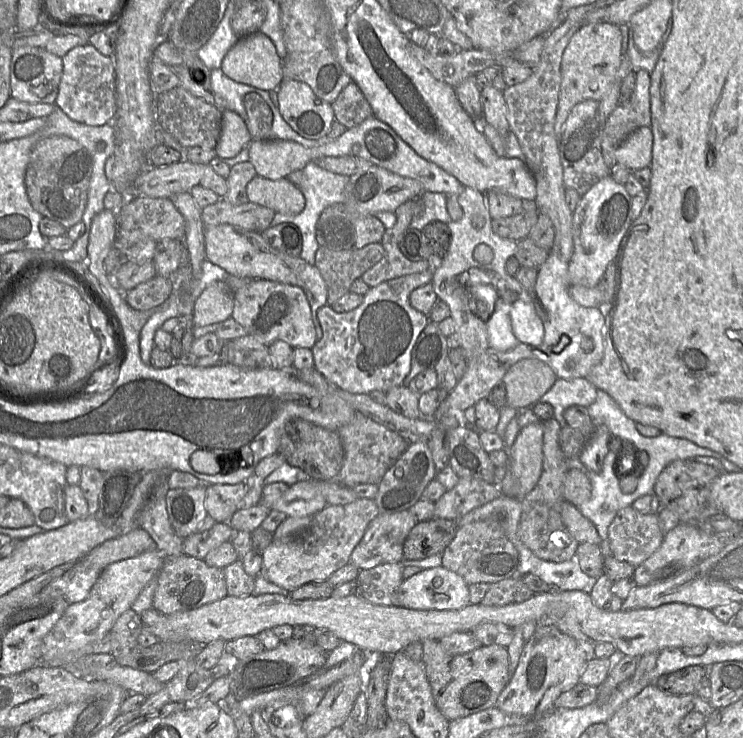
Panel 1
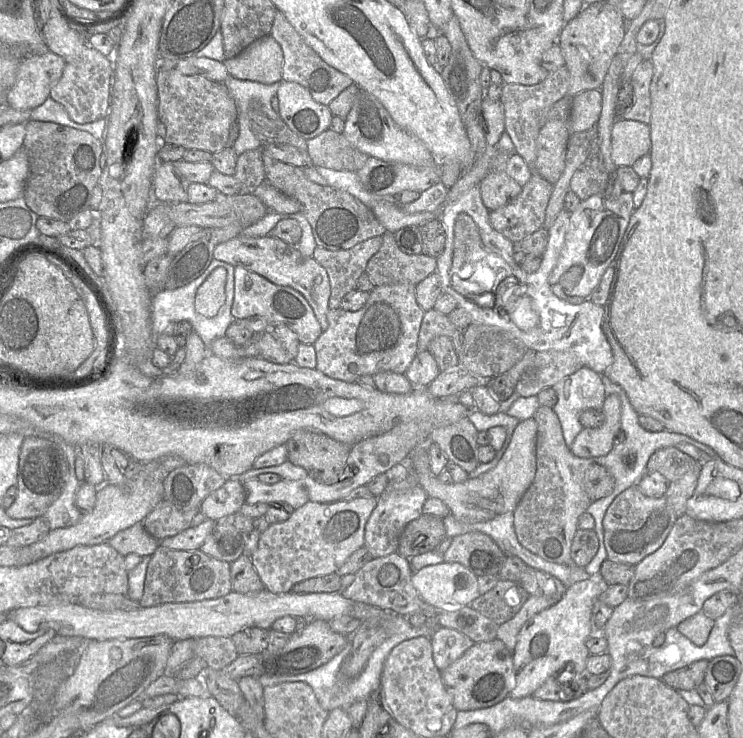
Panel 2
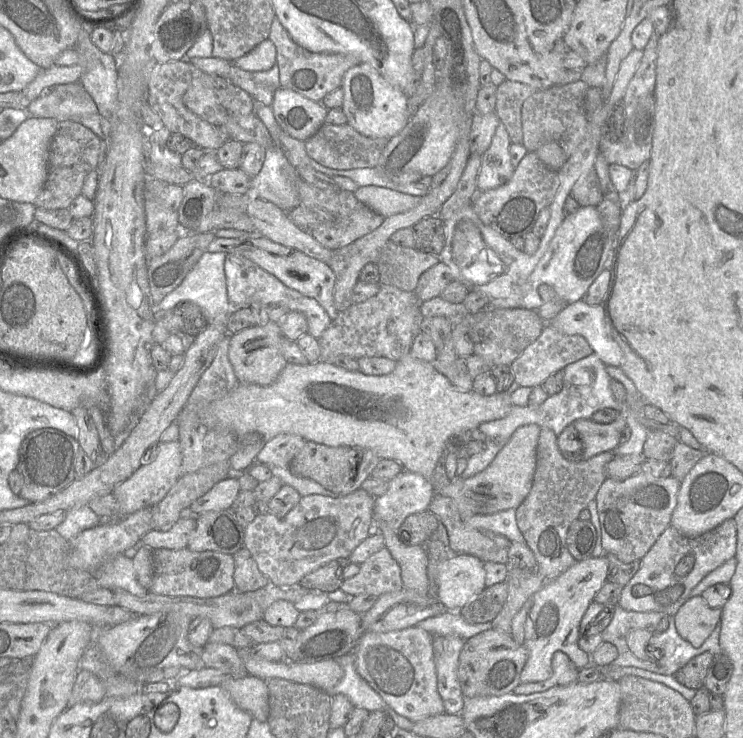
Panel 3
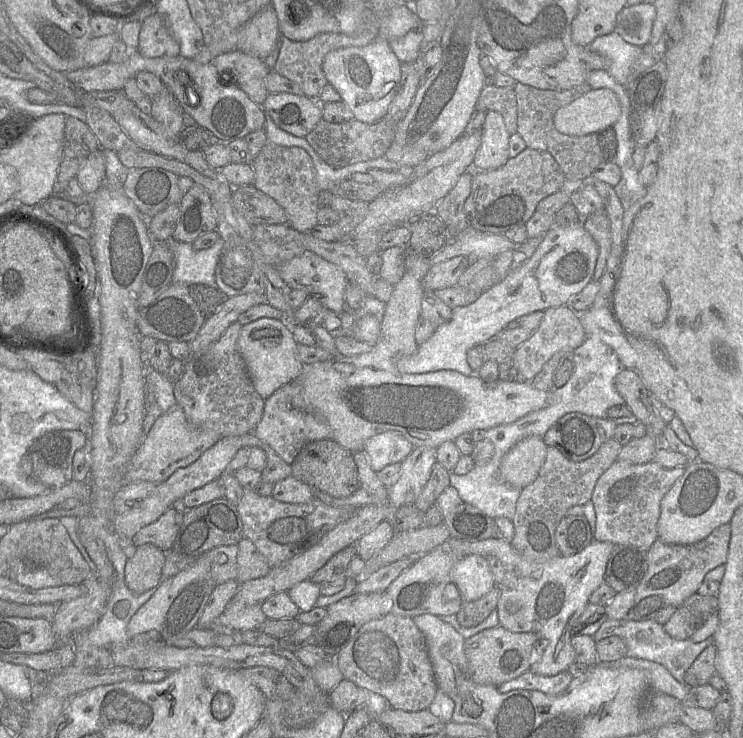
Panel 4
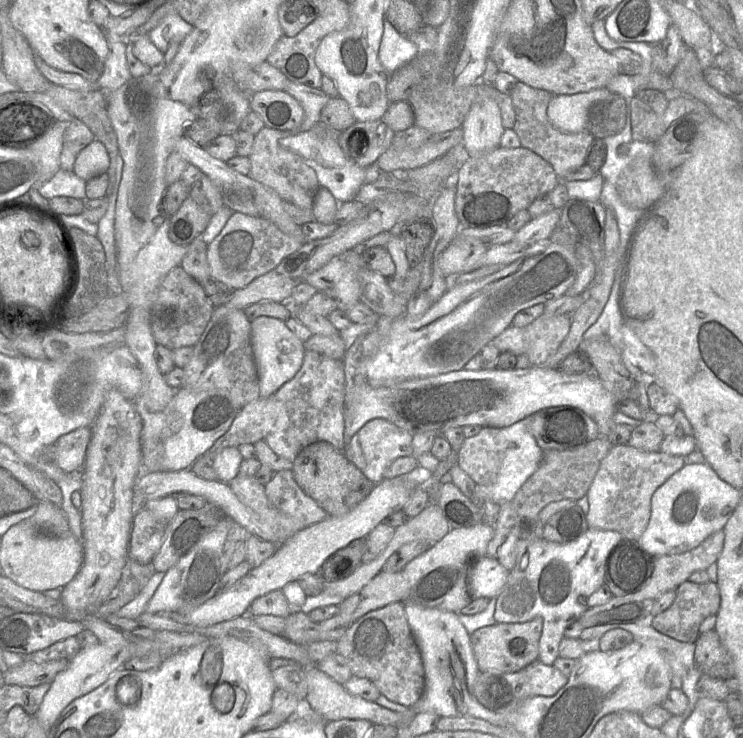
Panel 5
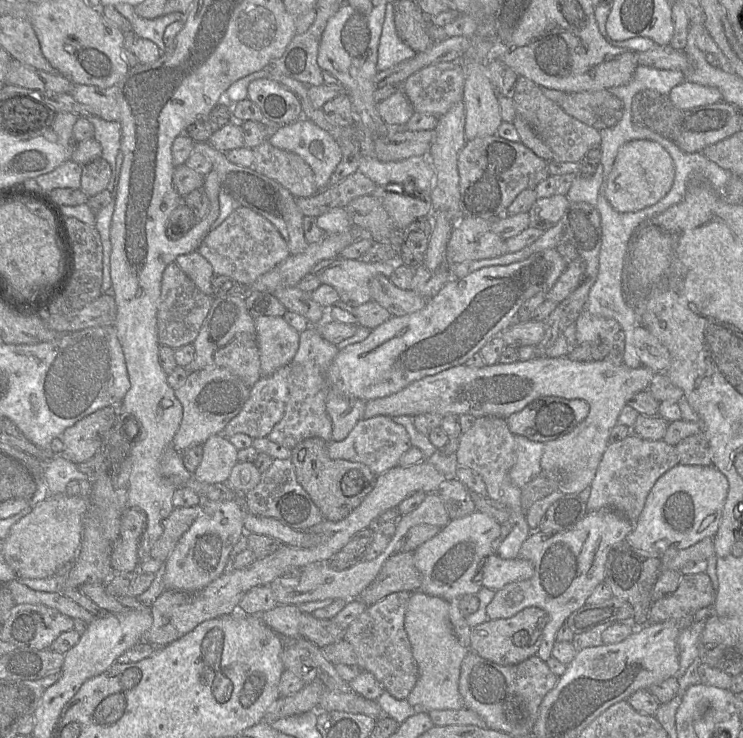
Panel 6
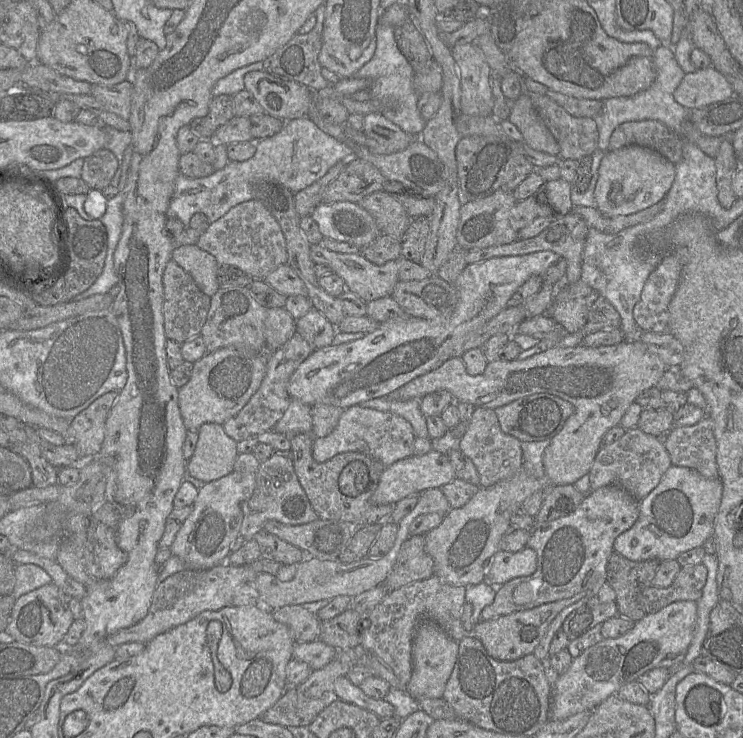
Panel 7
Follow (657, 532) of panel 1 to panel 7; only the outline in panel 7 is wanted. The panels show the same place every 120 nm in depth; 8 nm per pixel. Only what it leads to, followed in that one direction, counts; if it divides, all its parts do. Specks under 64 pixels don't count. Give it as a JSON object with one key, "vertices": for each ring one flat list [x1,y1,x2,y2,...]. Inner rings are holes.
{"vertices":[[637,427,626,430,624,435,609,445,602,445,589,471,590,489,617,485,638,501,644,499,659,483,661,477,672,466,662,437,646,434]]}

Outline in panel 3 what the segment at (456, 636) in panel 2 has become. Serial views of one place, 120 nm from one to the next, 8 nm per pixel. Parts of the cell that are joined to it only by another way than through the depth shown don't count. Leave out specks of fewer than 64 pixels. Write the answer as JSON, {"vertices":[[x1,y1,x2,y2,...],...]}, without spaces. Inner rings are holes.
{"vertices":[[456,636,433,637,437,687,444,713,460,715,464,696,457,677,458,662,465,640]]}

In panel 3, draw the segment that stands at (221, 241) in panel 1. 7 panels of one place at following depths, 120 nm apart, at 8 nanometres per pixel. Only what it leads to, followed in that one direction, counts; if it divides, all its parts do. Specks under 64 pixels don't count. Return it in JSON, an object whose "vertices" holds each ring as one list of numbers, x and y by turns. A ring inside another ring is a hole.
{"vertices":[[251,235,247,239,216,236,209,244,207,251,211,253,234,253,243,256,276,277,288,288,315,299,332,320,336,319,339,313,334,304,335,274,324,262,311,258,298,250,277,244,260,235]]}

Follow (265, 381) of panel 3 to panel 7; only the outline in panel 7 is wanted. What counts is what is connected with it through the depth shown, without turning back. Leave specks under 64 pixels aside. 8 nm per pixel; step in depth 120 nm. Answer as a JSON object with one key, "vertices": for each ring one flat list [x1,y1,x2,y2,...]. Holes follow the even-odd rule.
{"vertices":[[285,307,268,309,264,321,266,348,274,352,284,346,296,333,296,320]]}

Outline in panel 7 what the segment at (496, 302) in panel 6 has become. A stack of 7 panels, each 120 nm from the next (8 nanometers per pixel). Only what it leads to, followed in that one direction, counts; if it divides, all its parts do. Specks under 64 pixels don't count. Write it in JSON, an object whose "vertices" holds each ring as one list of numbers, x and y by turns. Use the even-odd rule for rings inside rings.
{"vertices":[[539,251,519,256,494,257,468,264,453,283,458,291,459,301,449,319,429,321,415,317,395,318,380,324,363,339,315,350,299,365,289,380,288,393,291,399,311,407,326,404,347,409,367,400,388,396,413,379,440,367,448,359,462,357,462,345,468,335,507,308,512,296,530,277,542,276,559,257,552,251]]}

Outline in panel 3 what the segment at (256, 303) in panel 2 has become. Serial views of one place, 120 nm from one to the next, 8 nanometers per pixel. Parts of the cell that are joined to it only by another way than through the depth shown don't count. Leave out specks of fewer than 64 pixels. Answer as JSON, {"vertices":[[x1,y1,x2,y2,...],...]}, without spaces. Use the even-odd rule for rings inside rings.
{"vertices":[[228,253,225,258,224,272,227,283,228,300,234,309,250,307,252,303,258,302,269,307,280,306,288,312,300,312,304,314,307,319,308,334,317,340,333,321,315,299,288,288,276,277,243,256]]}

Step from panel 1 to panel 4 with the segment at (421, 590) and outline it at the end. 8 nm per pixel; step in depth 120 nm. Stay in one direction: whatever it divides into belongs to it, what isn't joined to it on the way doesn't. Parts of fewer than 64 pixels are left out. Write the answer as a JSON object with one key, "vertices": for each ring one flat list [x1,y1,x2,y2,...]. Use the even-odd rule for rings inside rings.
{"vertices":[[468,555,460,559,451,569,451,583,457,587,463,603,481,598,496,586,487,559,480,555]]}

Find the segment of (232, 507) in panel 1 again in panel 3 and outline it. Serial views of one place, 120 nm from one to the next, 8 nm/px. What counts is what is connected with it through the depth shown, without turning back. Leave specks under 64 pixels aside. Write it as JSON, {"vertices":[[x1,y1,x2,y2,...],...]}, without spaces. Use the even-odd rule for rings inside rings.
{"vertices":[[227,476,216,483,207,493,199,497,190,505,195,514,207,511,218,511,229,509,236,500,240,491,237,478]]}

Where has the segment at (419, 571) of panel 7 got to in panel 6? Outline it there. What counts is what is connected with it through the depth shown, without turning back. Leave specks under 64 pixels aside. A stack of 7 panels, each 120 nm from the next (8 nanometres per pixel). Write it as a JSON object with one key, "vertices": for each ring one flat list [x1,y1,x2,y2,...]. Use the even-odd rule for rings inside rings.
{"vertices":[[414,551,393,553,358,599,368,607,395,592,414,593,420,585,421,576,414,564]]}

